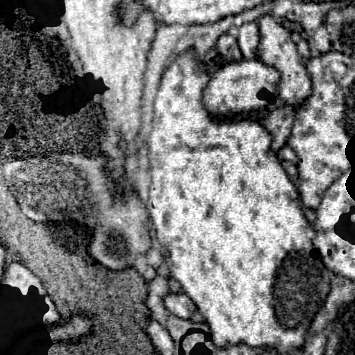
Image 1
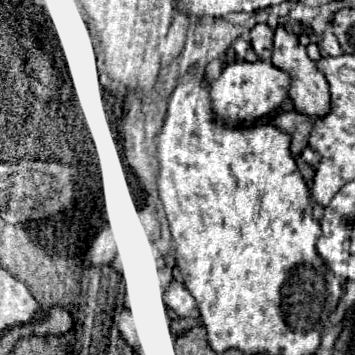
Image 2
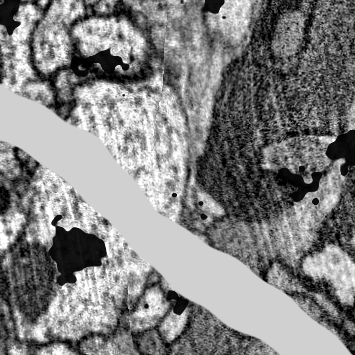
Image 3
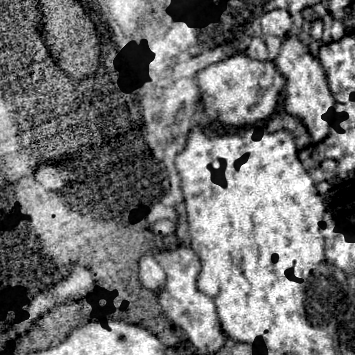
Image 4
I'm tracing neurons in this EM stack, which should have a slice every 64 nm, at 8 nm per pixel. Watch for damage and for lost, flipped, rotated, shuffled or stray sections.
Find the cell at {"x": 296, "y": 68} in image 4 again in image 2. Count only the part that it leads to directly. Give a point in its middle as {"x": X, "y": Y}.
{"x": 310, "y": 91}

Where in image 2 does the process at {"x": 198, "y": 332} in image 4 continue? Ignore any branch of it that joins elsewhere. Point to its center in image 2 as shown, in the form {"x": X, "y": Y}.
{"x": 177, "y": 297}

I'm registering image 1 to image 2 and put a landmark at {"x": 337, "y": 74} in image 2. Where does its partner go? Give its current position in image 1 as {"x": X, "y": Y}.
{"x": 323, "y": 73}

